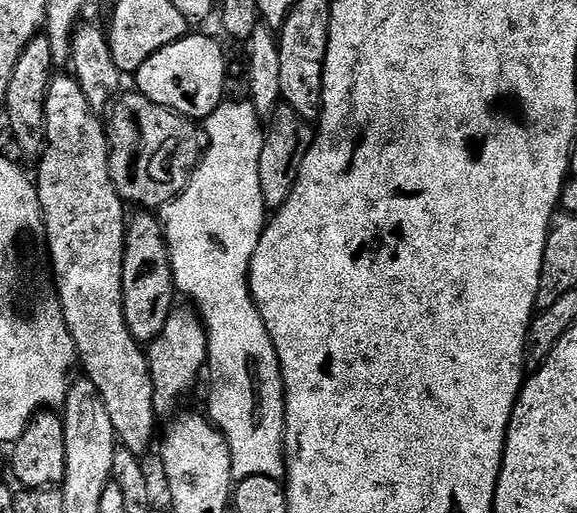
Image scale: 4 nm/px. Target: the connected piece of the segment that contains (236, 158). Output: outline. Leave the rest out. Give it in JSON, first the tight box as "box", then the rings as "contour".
{"box":[161,100,287,482],"contour":[[[224,100],[222,105],[216,107],[210,115],[205,118],[207,133],[205,129],[205,148],[199,158],[199,166],[191,173],[189,183],[183,192],[175,196],[172,201],[163,206],[161,220],[163,222],[163,234],[167,240],[167,250],[171,256],[171,270],[175,276],[175,287],[180,294],[192,297],[194,308],[197,310],[207,331],[207,364],[206,368],[211,369],[211,394],[207,397],[206,416],[212,425],[215,425],[223,433],[223,438],[229,443],[229,455],[231,456],[231,476],[236,482],[244,481],[257,475],[265,475],[274,481],[283,481],[287,476],[287,458],[283,455],[283,436],[287,430],[285,423],[285,395],[283,388],[283,372],[277,359],[277,351],[273,347],[273,339],[265,327],[265,319],[261,319],[261,311],[255,305],[251,297],[249,278],[251,276],[251,260],[255,254],[257,243],[261,239],[264,228],[269,220],[269,210],[263,196],[261,195],[261,175],[259,164],[261,163],[261,147],[265,143],[265,133],[261,128],[259,112],[251,106],[250,100],[231,101]]]}

